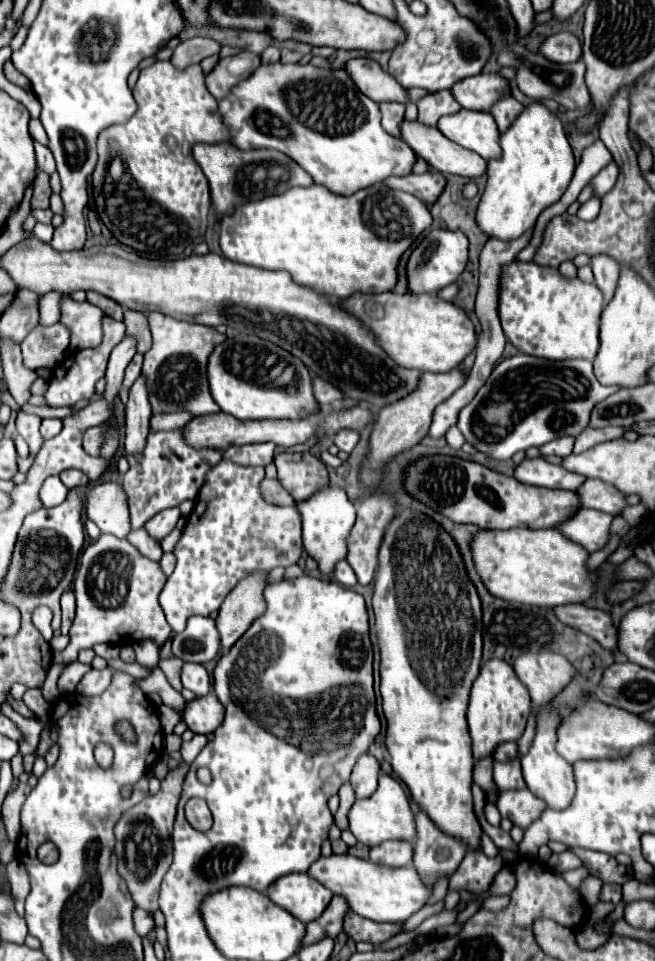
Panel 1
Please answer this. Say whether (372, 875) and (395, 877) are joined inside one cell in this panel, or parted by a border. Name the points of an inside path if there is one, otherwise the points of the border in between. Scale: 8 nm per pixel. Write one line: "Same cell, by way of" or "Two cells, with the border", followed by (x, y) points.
Same cell, by way of (381, 885)

